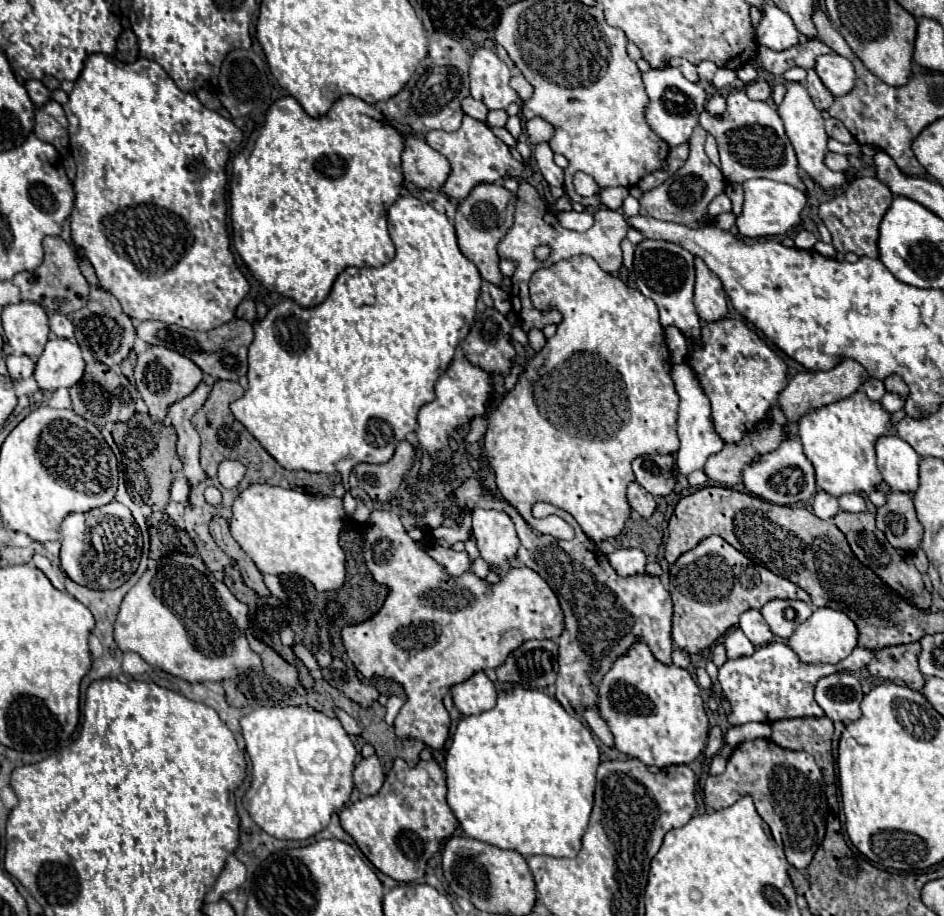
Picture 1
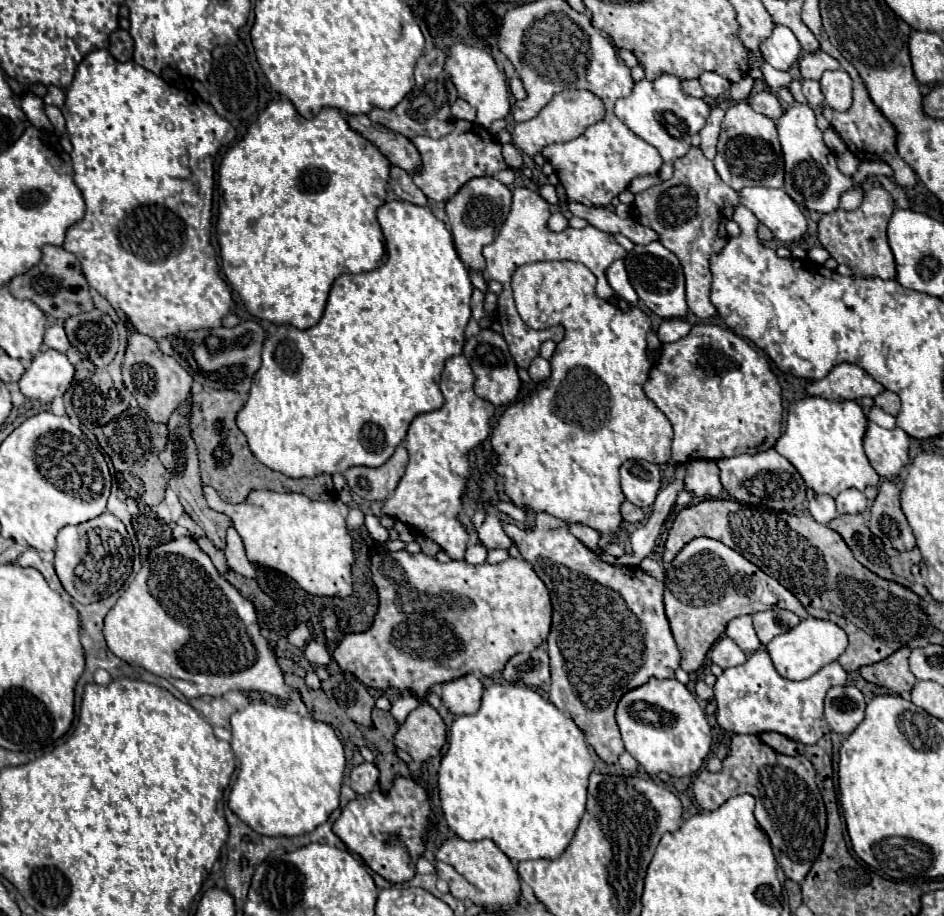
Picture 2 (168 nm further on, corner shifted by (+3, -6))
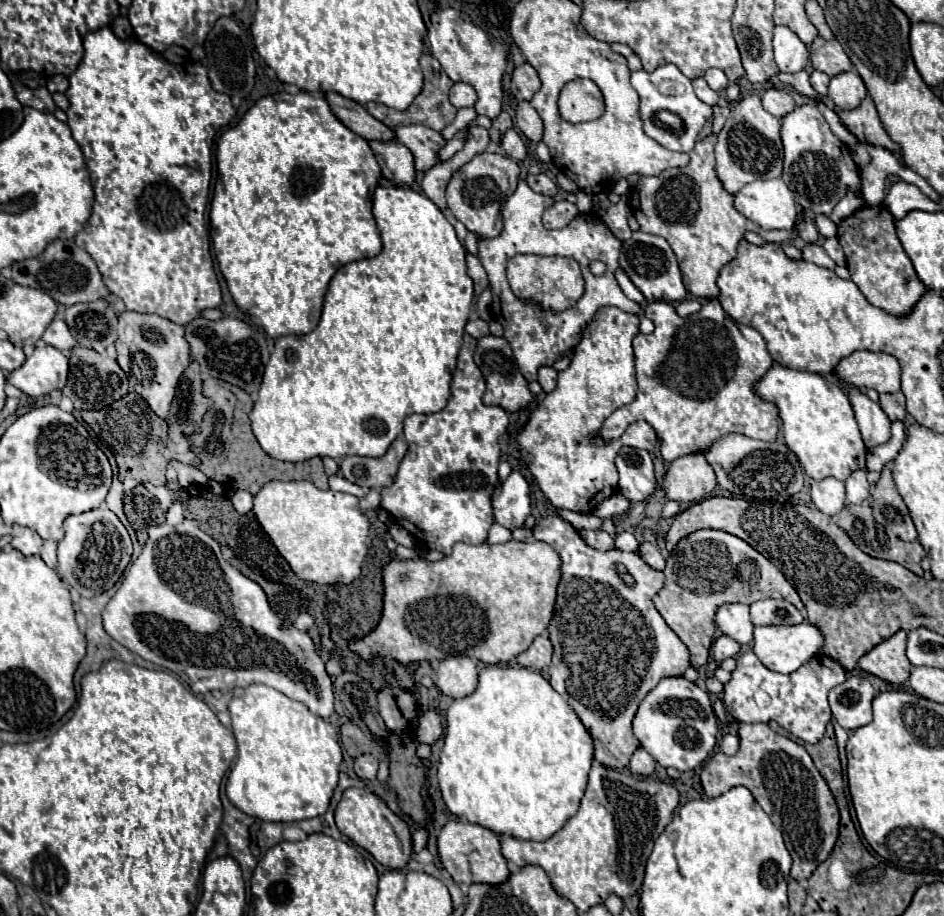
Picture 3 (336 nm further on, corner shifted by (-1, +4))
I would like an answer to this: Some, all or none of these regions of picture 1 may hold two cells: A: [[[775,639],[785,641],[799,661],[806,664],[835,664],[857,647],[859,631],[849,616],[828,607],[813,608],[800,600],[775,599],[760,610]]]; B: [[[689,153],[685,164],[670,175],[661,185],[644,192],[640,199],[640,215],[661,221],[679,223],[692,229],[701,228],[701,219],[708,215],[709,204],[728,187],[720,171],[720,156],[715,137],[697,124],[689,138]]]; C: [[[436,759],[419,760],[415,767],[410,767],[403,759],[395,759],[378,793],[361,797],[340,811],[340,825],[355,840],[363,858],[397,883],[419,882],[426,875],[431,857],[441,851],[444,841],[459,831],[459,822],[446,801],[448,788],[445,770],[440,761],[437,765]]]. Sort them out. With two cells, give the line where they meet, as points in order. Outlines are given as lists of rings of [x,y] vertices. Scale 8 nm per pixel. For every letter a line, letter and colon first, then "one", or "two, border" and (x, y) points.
A: two, border (813, 608), (810, 615), (784, 640)
B: two, border (707, 133), (703, 146), (704, 153), (713, 163), (719, 166)
C: one

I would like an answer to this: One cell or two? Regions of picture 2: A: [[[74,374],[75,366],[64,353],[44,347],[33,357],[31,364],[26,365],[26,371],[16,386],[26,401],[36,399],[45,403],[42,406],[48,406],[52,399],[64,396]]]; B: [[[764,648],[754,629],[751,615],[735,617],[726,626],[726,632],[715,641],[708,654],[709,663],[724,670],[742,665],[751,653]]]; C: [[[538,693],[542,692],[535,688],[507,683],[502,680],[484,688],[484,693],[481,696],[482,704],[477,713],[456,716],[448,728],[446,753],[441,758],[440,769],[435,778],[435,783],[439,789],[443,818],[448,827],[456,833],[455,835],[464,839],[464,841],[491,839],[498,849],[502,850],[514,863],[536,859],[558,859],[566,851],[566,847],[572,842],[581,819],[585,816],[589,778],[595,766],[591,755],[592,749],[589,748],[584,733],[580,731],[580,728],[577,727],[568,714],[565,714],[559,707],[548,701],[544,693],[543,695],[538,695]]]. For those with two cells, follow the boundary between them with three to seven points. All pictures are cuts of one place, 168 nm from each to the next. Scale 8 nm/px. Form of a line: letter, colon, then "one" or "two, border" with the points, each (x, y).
A: one
B: two, border (725, 635), (736, 645), (746, 656)
C: one

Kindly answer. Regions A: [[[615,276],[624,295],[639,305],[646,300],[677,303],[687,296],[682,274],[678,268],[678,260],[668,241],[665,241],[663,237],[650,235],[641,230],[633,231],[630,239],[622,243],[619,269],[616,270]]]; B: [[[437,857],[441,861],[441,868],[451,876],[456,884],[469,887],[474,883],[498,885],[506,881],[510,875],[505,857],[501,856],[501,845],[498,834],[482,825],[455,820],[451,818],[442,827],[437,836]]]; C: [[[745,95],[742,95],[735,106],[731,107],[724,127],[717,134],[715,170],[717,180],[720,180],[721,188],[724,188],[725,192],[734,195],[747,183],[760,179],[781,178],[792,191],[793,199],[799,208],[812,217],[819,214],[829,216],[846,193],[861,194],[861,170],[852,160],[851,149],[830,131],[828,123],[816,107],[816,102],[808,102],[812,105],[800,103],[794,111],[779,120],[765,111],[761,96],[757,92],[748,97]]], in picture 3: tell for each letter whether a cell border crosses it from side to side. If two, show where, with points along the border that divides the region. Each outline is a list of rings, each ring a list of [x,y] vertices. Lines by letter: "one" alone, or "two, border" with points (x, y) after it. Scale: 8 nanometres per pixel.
A: two, border (619, 268), (632, 283), (646, 299)
B: one
C: two, border (781, 120), (780, 140), (783, 150), (781, 177)

